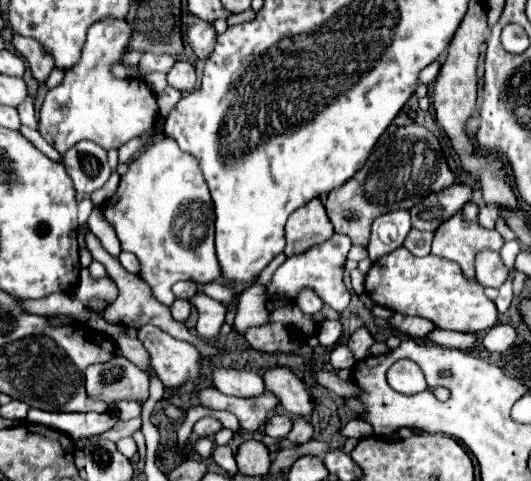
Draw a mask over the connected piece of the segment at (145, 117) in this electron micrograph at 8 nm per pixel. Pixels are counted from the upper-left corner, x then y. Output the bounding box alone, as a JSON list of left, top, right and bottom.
[40,19,158,153]

